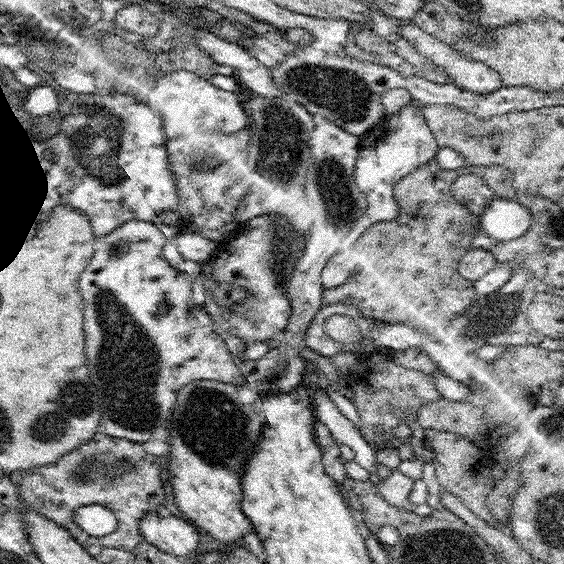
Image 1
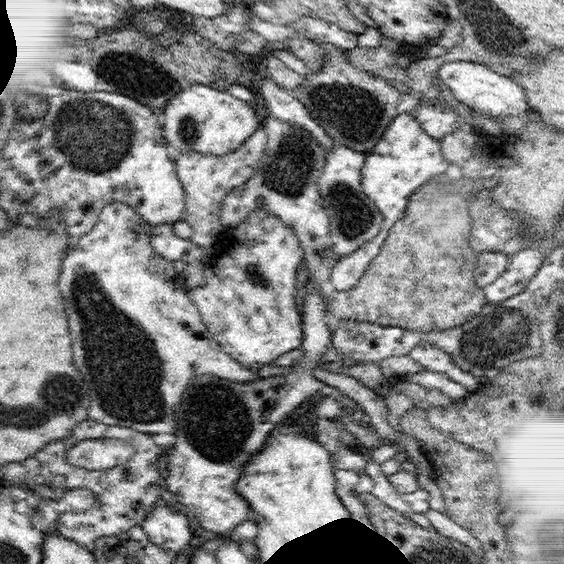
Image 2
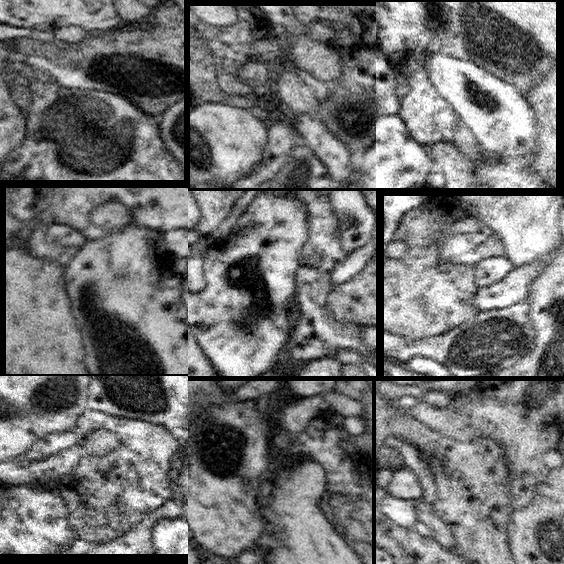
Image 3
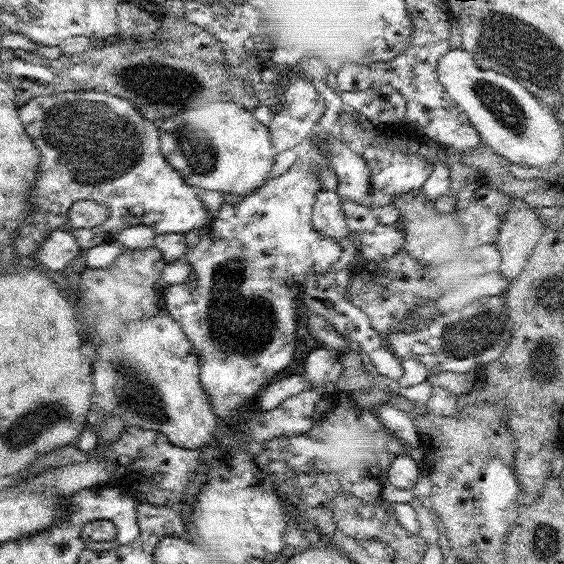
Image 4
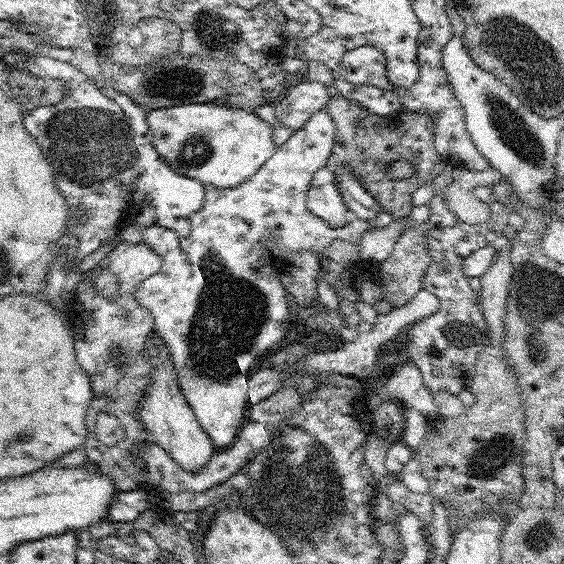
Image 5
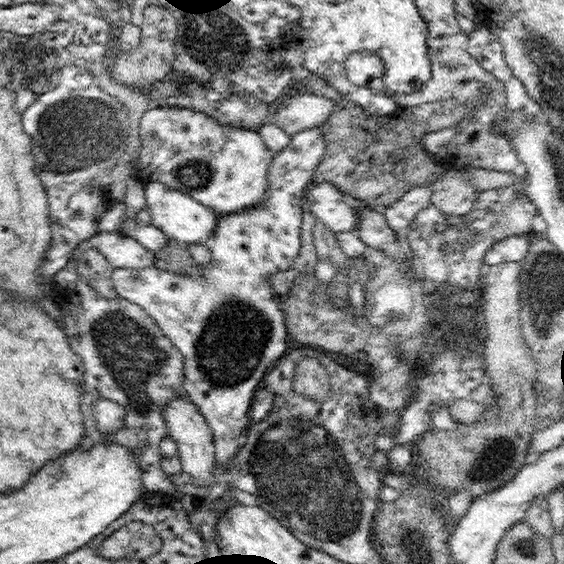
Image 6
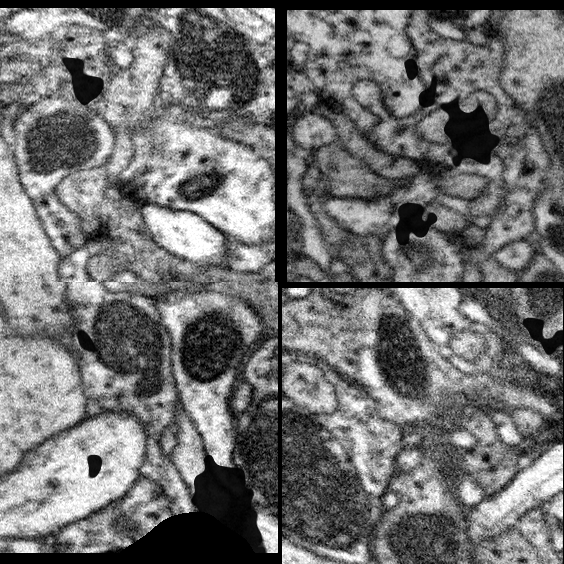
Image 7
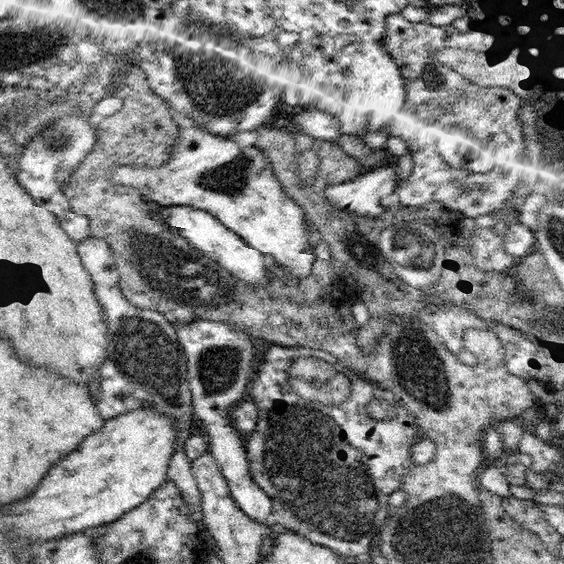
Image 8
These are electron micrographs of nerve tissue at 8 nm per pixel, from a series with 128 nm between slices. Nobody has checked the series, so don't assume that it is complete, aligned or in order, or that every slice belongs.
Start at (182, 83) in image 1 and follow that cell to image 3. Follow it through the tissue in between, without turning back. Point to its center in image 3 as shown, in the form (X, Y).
(217, 145)

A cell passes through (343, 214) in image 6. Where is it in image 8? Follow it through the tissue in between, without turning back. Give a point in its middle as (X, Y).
(369, 195)

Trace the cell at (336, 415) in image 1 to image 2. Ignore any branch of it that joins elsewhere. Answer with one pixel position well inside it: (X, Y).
(418, 503)

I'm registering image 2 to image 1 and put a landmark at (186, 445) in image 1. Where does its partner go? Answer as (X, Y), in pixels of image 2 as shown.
(179, 431)

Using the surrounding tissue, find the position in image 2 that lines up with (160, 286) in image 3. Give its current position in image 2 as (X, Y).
(155, 289)

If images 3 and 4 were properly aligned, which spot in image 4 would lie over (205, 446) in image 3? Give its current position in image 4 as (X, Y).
(210, 442)

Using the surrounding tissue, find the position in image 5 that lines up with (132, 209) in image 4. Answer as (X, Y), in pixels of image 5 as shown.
(136, 209)

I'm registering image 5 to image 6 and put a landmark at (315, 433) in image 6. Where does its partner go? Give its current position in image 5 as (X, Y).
(309, 428)

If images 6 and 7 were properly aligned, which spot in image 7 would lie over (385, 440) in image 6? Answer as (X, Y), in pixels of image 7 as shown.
(387, 450)

